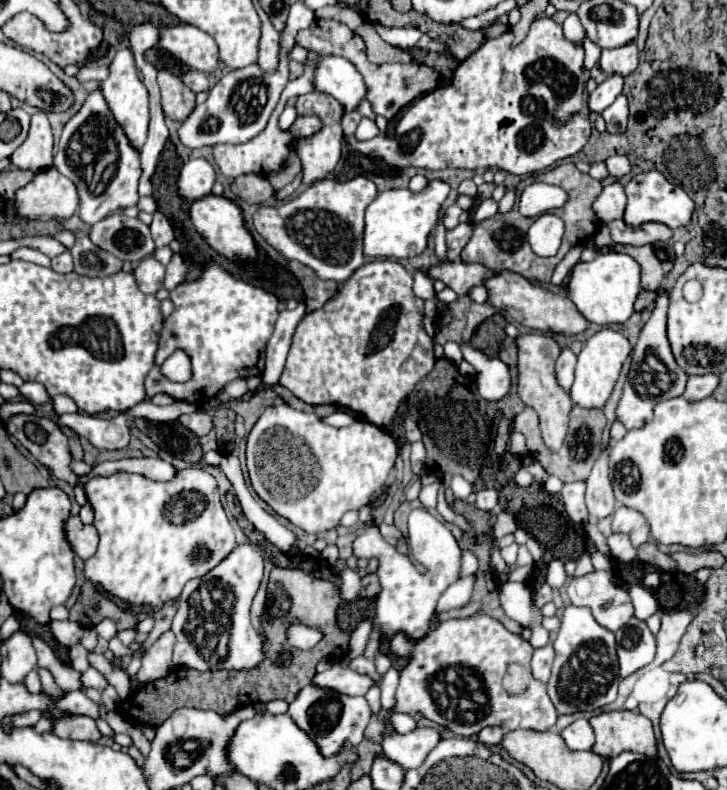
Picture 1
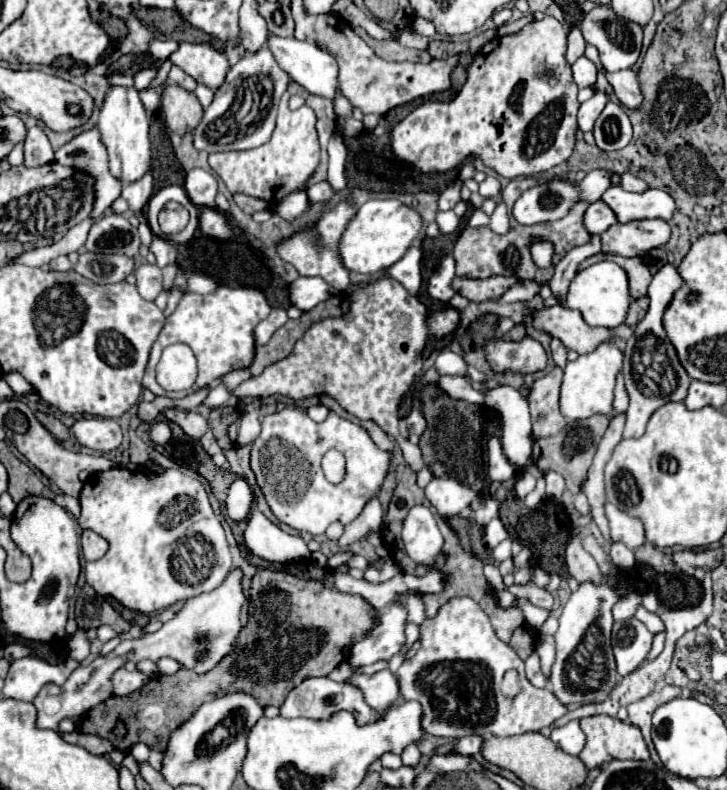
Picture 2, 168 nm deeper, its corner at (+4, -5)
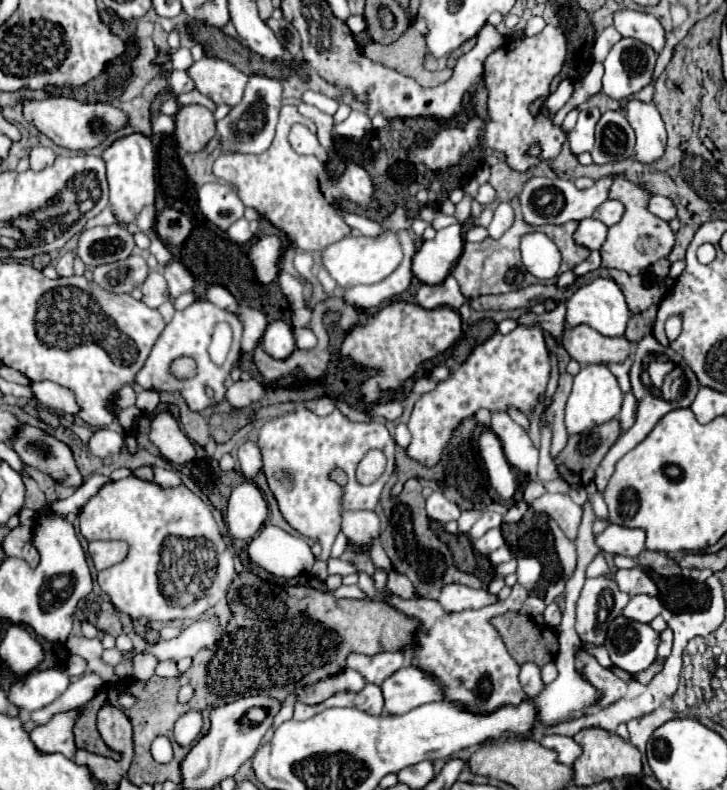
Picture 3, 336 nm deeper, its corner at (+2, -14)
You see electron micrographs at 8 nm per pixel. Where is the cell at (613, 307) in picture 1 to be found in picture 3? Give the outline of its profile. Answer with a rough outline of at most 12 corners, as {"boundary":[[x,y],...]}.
{"boundary":[[611,278],[567,300],[567,324],[623,336],[631,312]]}

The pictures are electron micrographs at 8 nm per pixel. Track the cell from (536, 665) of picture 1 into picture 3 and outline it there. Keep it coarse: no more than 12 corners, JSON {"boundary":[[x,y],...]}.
{"boundary":[[523,664],[519,680],[527,696],[545,686],[539,666]]}

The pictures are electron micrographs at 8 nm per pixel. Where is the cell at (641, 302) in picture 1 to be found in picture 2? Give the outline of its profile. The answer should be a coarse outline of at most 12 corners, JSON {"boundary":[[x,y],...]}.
{"boundary":[[647,297],[635,299],[625,325],[635,327],[649,309]]}

